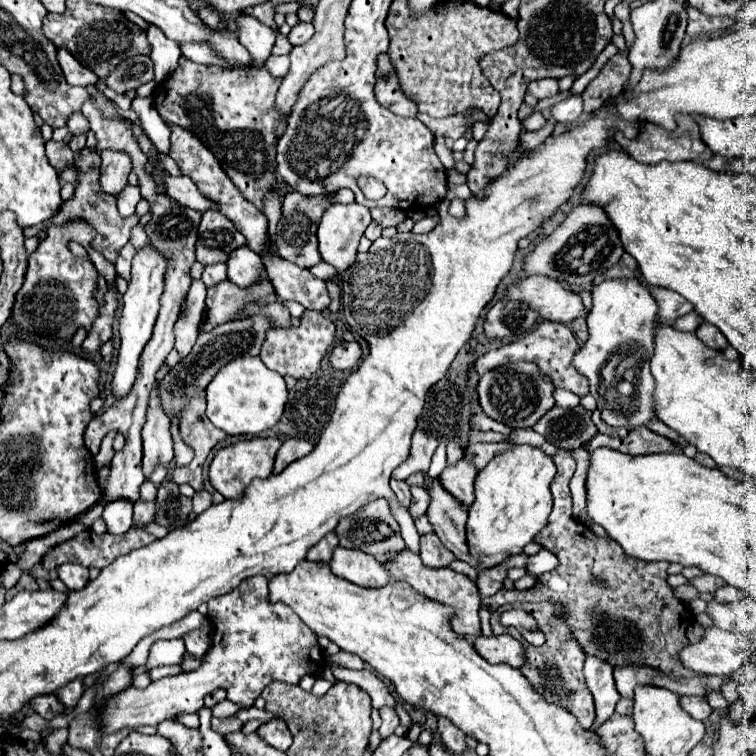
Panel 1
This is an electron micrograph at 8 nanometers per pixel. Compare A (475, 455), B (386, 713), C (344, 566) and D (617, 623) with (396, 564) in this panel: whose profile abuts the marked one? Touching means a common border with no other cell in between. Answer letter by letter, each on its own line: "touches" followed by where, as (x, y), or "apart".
A: apart
B: apart
C: touches (387, 570)
D: touches (479, 616)

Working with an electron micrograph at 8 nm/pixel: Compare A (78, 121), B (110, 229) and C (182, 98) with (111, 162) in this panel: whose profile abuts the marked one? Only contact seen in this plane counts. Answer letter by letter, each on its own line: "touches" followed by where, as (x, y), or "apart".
A: apart
B: touches (99, 178)
C: apart

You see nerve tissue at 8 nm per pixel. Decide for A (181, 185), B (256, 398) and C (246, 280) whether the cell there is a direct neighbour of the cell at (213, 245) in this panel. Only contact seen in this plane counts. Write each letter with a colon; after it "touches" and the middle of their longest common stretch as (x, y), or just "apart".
A: touches (210, 210)
B: apart
C: touches (233, 250)

